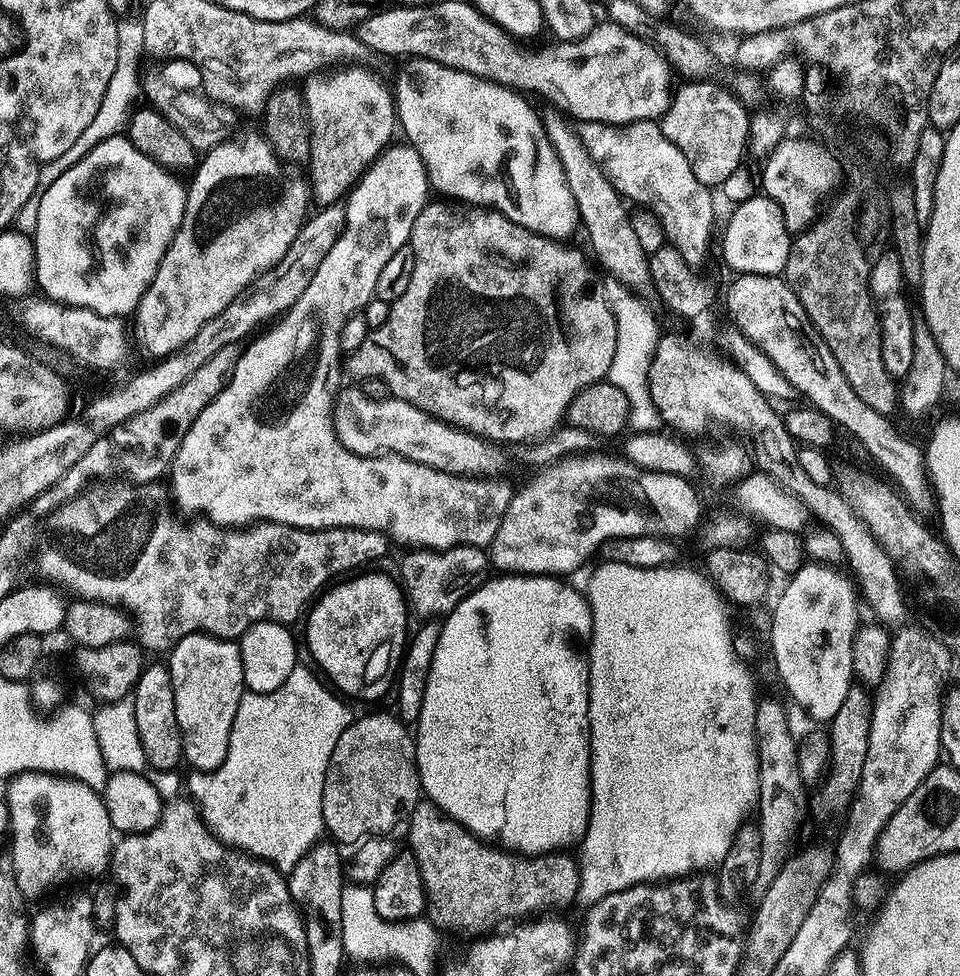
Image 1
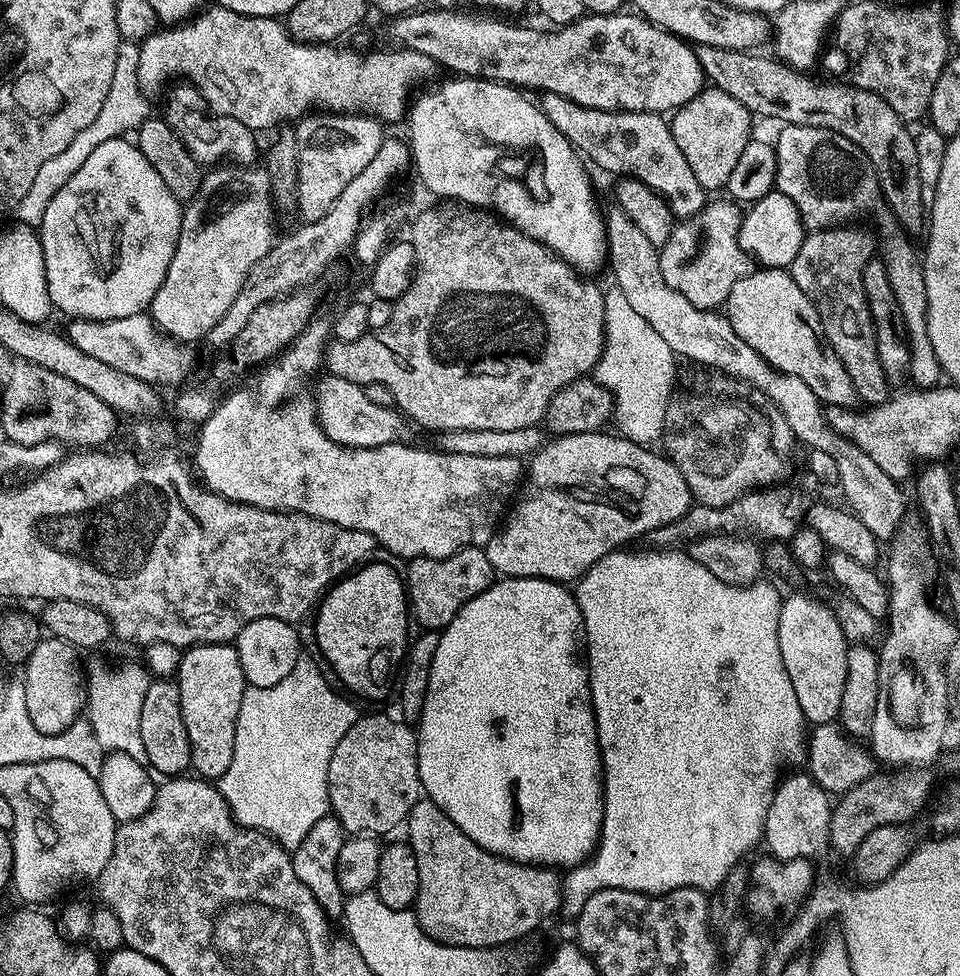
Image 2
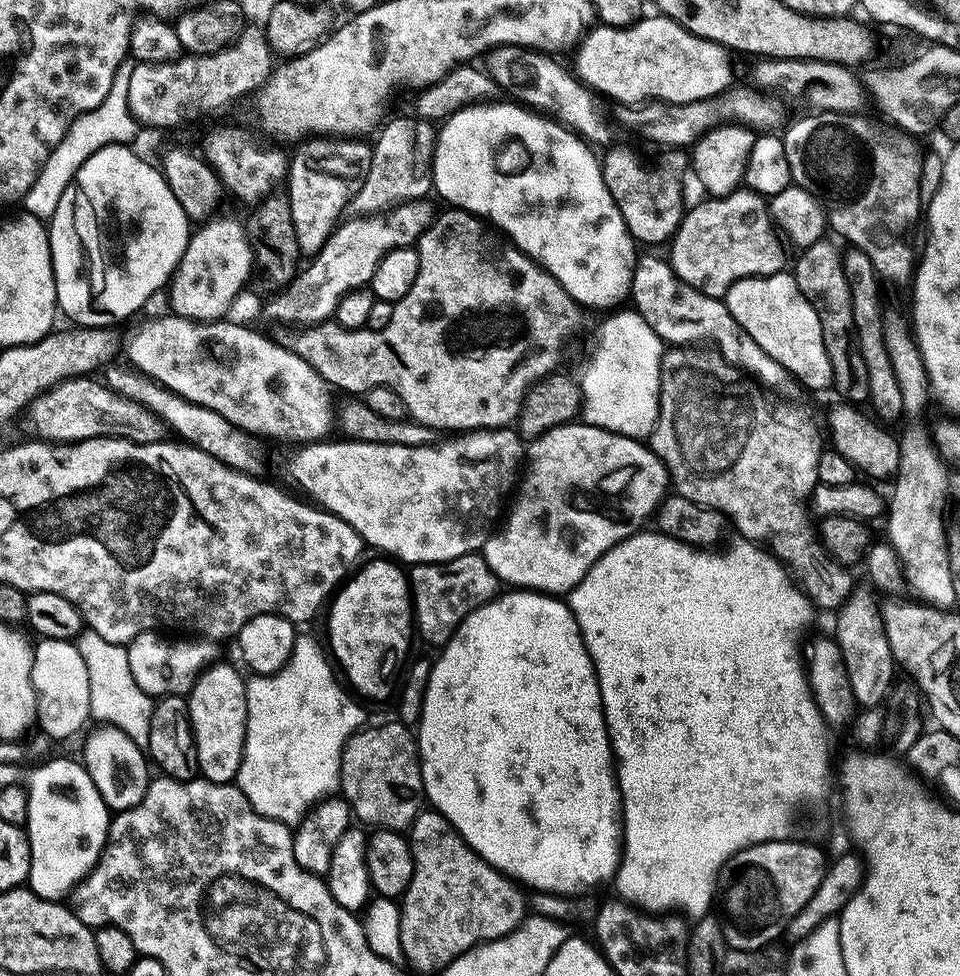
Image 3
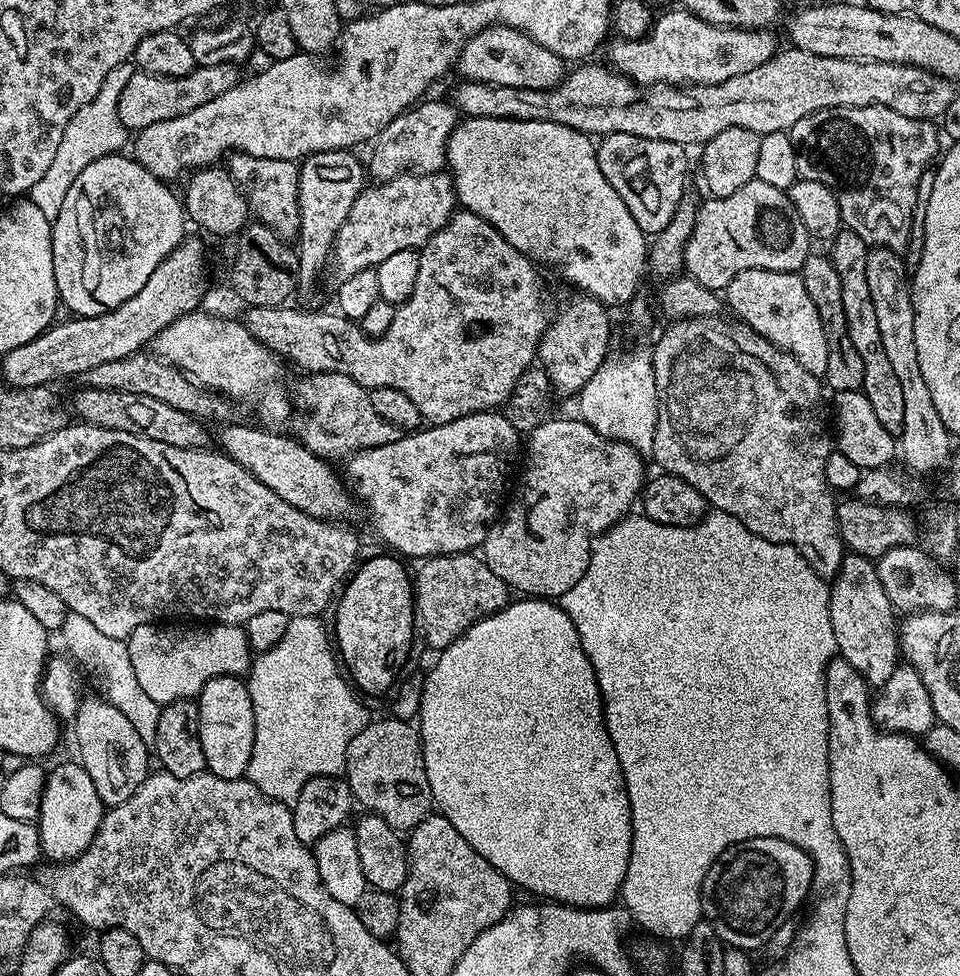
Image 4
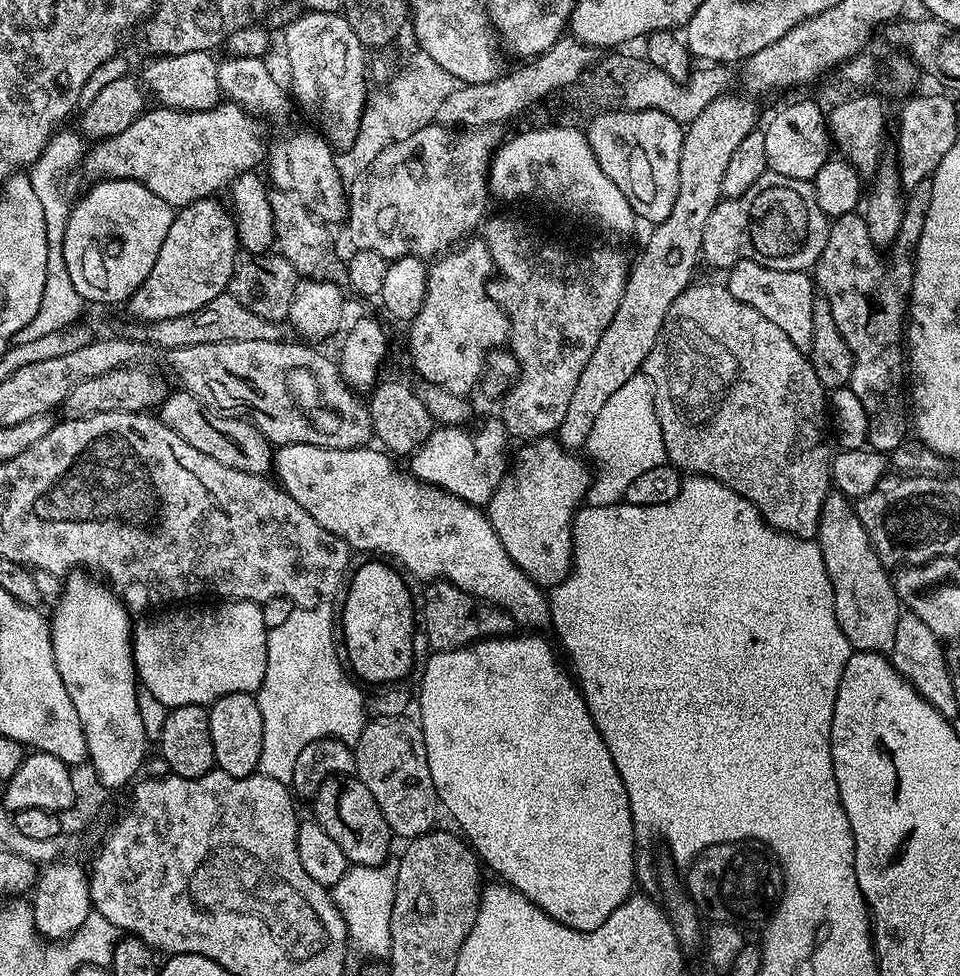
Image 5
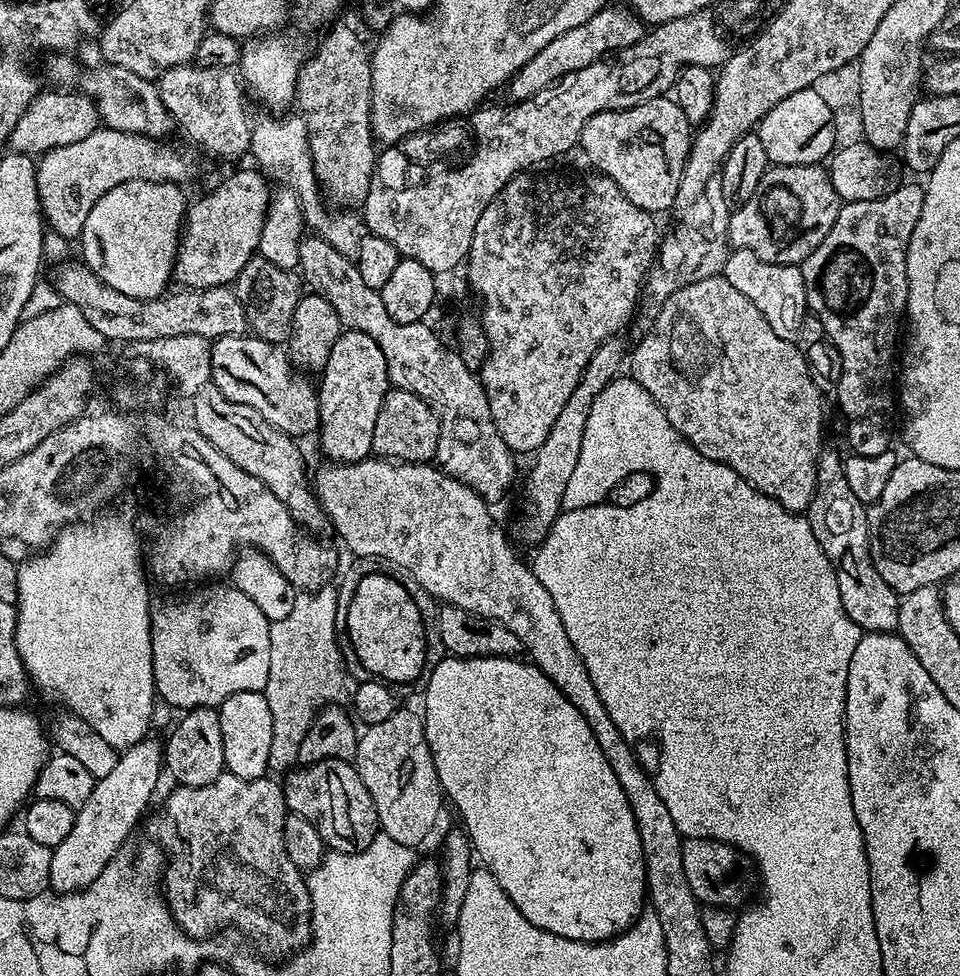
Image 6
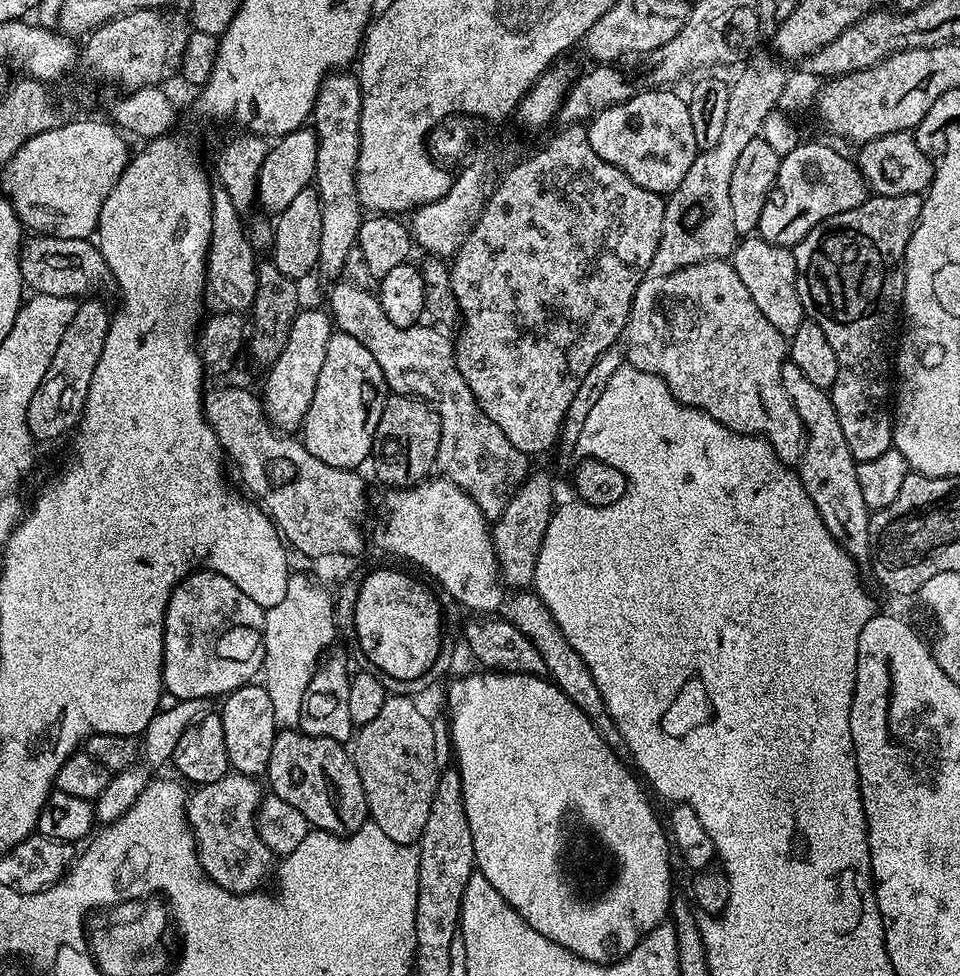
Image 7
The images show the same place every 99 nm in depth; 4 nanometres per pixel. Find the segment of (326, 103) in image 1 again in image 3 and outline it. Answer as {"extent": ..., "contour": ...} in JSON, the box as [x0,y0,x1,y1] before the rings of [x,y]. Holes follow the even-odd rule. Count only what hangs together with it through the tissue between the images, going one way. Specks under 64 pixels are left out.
{"extent":[286,136,372,254],"contour":[[[313,136],[295,145],[286,177],[286,195],[301,253],[315,254],[327,242],[370,170],[372,144],[360,138]]]}

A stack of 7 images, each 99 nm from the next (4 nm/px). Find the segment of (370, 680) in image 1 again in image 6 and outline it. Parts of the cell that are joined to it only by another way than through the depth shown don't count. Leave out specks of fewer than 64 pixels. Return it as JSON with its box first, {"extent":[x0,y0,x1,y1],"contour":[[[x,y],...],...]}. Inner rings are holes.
{"extent":[342,572,425,685],"contour":[[[372,572],[356,584],[352,601],[348,604],[348,617],[342,624],[348,627],[348,640],[356,660],[367,675],[379,678],[389,685],[408,684],[425,671],[424,620],[416,600],[392,576]]]}

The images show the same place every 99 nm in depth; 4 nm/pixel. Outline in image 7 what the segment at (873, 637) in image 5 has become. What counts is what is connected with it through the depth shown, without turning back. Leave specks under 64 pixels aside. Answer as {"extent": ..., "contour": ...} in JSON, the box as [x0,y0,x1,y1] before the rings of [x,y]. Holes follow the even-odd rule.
{"extent":[781,362,870,561],"contour":[[[786,362],[782,366],[781,386],[792,399],[794,410],[806,429],[804,454],[798,461],[798,475],[806,494],[814,502],[826,530],[857,561],[869,559],[868,554],[868,521],[870,509],[862,498],[862,490],[858,486],[856,473],[857,460],[850,454],[850,446],[846,446],[846,437],[842,435],[842,426],[838,422],[838,414],[832,405],[832,397],[825,389],[814,386],[798,366]]]}

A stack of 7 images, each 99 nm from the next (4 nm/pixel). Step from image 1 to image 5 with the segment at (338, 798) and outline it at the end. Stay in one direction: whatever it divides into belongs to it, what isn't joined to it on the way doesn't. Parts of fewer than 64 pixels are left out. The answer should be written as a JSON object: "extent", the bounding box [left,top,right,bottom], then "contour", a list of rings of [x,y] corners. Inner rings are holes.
{"extent":[354,719,438,838],"contour":[[[373,719],[371,722],[365,723],[362,734],[356,739],[354,745],[355,775],[366,786],[366,790],[370,790],[370,794],[374,794],[374,802],[378,802],[378,806],[393,833],[397,837],[404,836],[403,838],[421,836],[433,831],[437,827],[436,808],[438,812],[436,787],[434,786],[434,778],[430,778],[430,762],[426,758],[424,735],[419,723],[415,719],[408,719]]]}

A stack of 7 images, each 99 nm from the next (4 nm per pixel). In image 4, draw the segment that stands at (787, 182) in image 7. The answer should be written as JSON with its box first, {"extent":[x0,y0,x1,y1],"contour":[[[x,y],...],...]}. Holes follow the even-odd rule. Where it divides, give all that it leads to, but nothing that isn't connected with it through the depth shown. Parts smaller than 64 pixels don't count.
{"extent":[684,179,814,290],"contour":[[[755,179],[746,182],[742,190],[734,190],[734,194],[708,198],[704,205],[699,205],[694,230],[686,242],[684,272],[691,279],[697,280],[703,288],[724,290],[742,270],[765,268],[775,272],[799,273],[800,267],[813,251],[812,244],[814,245],[813,237],[808,235],[806,226],[800,221],[796,209],[792,207],[787,191]]]}

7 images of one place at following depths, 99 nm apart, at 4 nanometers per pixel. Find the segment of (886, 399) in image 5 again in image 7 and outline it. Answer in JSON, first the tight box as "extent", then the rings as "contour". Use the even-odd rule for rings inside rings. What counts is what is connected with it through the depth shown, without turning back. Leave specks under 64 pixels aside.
{"extent":[792,194,924,460],"contour":[[[902,194],[901,196],[878,196],[869,195],[864,203],[860,204],[854,210],[846,210],[837,216],[831,216],[829,220],[824,220],[814,230],[802,238],[796,247],[792,249],[792,257],[796,263],[796,285],[798,286],[798,298],[804,307],[804,314],[807,319],[818,322],[822,326],[822,334],[826,334],[826,339],[830,341],[830,347],[834,349],[834,355],[838,358],[838,378],[834,386],[830,389],[832,405],[838,414],[838,422],[842,426],[842,435],[846,437],[846,446],[850,446],[850,454],[857,460],[869,460],[878,458],[878,454],[886,454],[886,450],[893,447],[892,426],[894,423],[894,408],[890,401],[894,396],[894,348],[888,345],[888,339],[892,336],[892,331],[897,331],[898,320],[896,324],[896,315],[899,317],[902,312],[902,301],[904,299],[904,255],[906,246],[916,229],[916,223],[920,221],[922,206],[924,205],[924,196],[920,194]]]}

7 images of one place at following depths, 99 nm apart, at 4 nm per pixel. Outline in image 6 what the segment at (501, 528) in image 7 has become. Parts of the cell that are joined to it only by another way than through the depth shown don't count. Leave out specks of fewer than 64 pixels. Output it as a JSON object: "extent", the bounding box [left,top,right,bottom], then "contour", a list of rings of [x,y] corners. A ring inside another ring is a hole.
{"extent":[516,338,626,546],"contour":[[[620,338],[606,341],[590,358],[584,368],[578,386],[574,386],[574,394],[566,401],[566,406],[558,413],[554,426],[550,426],[550,434],[546,434],[546,442],[538,446],[531,457],[532,469],[524,480],[524,513],[516,524],[516,532],[524,544],[539,546],[552,528],[554,521],[559,518],[565,507],[564,495],[566,482],[570,482],[570,474],[574,474],[574,466],[578,463],[578,454],[582,452],[582,442],[588,435],[588,419],[590,408],[594,406],[594,398],[606,390],[611,380],[621,375],[620,367],[626,364],[626,348]]]}

